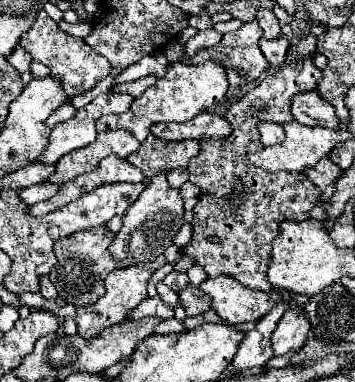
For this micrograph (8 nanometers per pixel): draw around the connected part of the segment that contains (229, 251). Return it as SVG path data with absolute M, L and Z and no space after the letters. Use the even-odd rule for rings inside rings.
M248 125L234 127L236 131L230 135L236 135L236 143L232 143L232 147L226 139L202 137L200 155L192 157L188 163L188 179L198 185L202 193L194 207L194 233L190 243L182 249L182 255L202 267L208 277L228 275L250 289L272 291L266 269L272 249L270 243L280 233L278 225L282 221L308 219L320 193L302 173L266 173L248 163L248 157L238 157L240 141L248 145L248 135L252 135L254 129ZM212 237L220 239L220 243L210 241Z

